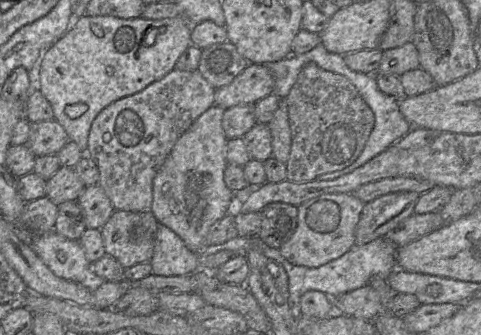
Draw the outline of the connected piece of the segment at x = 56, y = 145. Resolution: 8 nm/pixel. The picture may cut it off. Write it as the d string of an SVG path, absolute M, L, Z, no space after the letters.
M56 120L33 122L25 145L37 156L57 153L69 142L69 137Z

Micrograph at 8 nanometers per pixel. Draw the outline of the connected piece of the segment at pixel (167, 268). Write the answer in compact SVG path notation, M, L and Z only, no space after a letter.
M158 222L154 253L149 261L158 276L180 276L201 269L201 257L189 250L181 237Z

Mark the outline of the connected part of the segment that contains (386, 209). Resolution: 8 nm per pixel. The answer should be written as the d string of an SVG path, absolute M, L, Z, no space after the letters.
M401 191L380 196L365 203L355 229L355 246L385 236L401 221L414 214L419 194Z

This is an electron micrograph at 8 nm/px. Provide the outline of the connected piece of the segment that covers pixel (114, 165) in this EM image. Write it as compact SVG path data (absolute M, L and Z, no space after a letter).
M173 69L142 91L121 98L94 119L86 155L96 164L102 187L115 210L150 211L153 180L176 141L212 105L215 89L198 70Z

